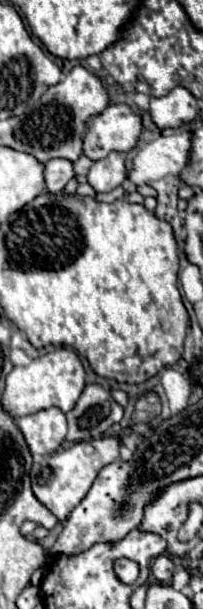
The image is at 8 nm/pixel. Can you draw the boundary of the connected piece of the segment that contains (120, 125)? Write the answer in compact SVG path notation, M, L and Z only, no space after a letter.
M108 105L100 115L86 121L82 153L92 159L104 159L108 153L130 151L142 131L142 119L128 105Z

